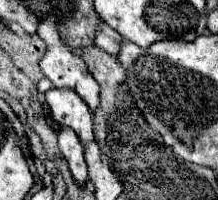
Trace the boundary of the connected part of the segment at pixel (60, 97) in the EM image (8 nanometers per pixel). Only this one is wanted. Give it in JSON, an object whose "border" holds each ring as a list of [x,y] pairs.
{"border":[[[54,87],[46,93],[46,103],[50,107],[50,117],[54,123],[60,127],[70,127],[84,145],[94,141],[92,113],[74,91]]]}

